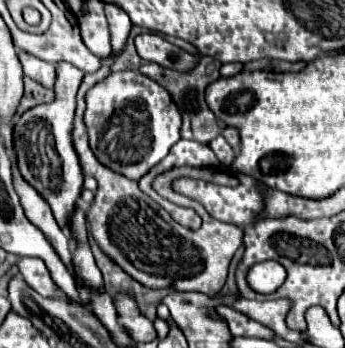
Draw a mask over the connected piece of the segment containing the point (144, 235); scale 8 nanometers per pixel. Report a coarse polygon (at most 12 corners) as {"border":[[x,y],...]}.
{"border":[[84,76],[71,133],[99,183],[87,213],[101,251],[143,287],[213,297],[243,229],[201,207],[179,225],[135,181],[95,161]]}

